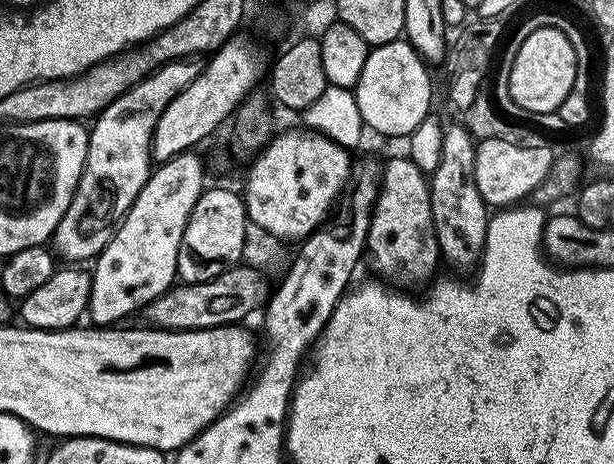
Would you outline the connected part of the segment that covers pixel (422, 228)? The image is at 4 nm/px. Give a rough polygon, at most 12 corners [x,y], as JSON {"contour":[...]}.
{"contour":[[393,157],[373,205],[367,265],[389,283],[442,260],[426,174]]}

